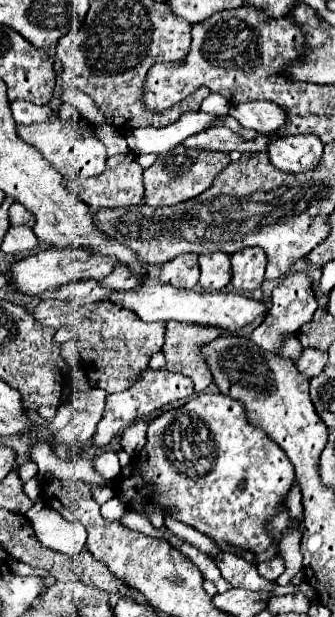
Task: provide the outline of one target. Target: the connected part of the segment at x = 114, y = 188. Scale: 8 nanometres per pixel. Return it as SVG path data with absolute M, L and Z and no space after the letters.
M132 151L118 153L106 159L106 169L98 177L88 179L72 179L66 181L66 189L86 203L92 209L100 207L128 207L128 205L140 205L144 199L144 185L142 185L142 167L136 161L136 155Z

